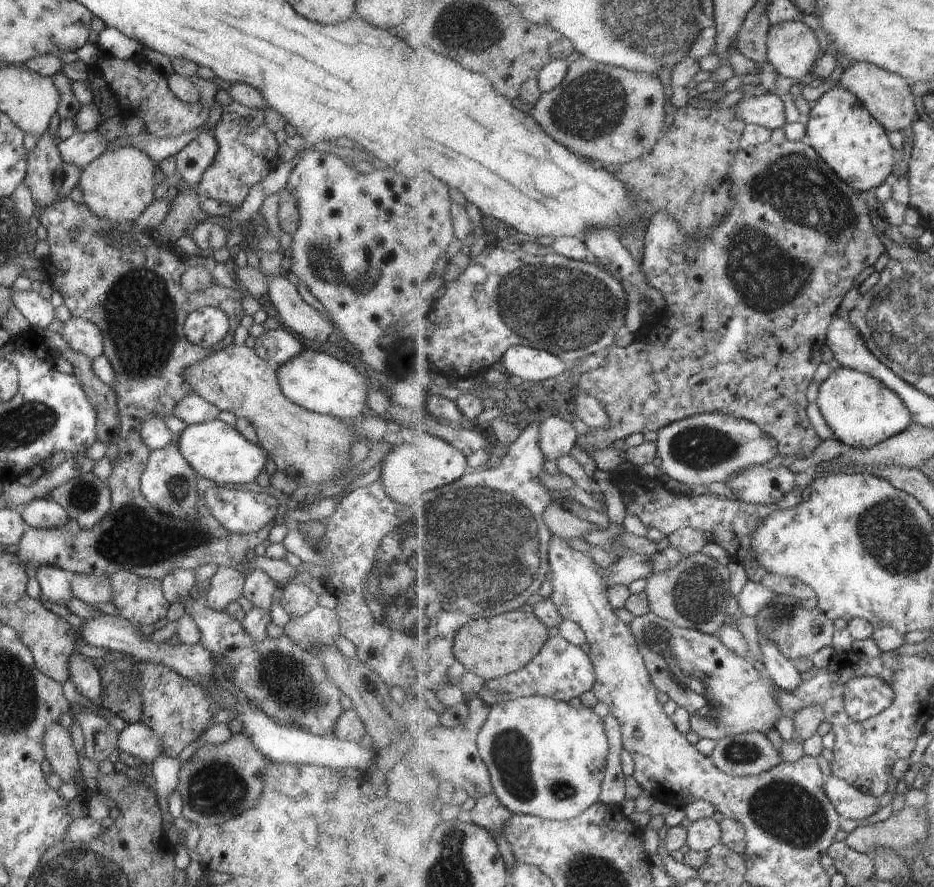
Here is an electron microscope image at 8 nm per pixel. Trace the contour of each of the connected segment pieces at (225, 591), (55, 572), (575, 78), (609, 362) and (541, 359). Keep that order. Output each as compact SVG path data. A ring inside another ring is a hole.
M218 566L210 578L210 585L204 602L208 609L222 611L225 606L242 595L244 576L240 568Z
M45 563L36 567L34 575L40 586L40 596L63 606L69 599L73 598L70 591L70 578L72 576L71 572Z
M581 56L576 61L570 64L567 76L565 80L555 90L548 93L542 93L542 97L539 102L533 106L531 114L535 117L535 120L544 128L544 131L559 144L567 147L571 152L577 153L580 157L591 159L593 161L601 161L606 165L618 166L638 159L640 156L650 153L655 148L658 140L663 136L661 128L663 128L663 122L665 122L665 103L667 101L664 91L664 84L662 79L656 79L649 73L638 73L628 68L621 68L617 65L610 65L600 63L590 58Z
M785 141L781 145L766 142L760 145L744 145L736 154L736 163L732 168L733 190L736 192L736 208L729 220L725 220L725 224L721 224L721 228L713 228L713 232L709 232L709 238L705 238L703 242L697 242L696 238L687 237L677 221L673 220L669 213L661 213L654 216L648 226L645 237L645 250L642 267L646 272L648 284L659 290L662 294L667 308L661 312L663 320L655 320L651 326L657 334L657 342L655 342L655 334L649 336L651 330L645 330L643 334L647 336L637 336L635 338L635 346L631 344L629 348L610 346L605 351L608 356L603 366L597 367L592 371L586 371L581 374L576 388L585 389L589 394L596 396L600 401L604 402L608 417L610 418L610 427L604 429L589 429L588 433L578 437L578 443L575 444L581 450L588 453L593 450L605 450L611 446L617 445L622 439L627 438L633 432L658 431L674 422L703 413L721 412L726 415L753 421L760 425L766 433L774 436L778 440L779 454L791 456L793 454L799 456L799 459L811 458L811 454L819 444L822 444L821 438L817 436L813 424L809 422L807 416L807 388L813 382L815 370L819 368L819 364L823 362L822 347L826 344L826 334L829 325L836 317L837 310L845 298L845 294L854 287L857 277L869 267L872 267L879 256L883 256L887 252L887 248L883 246L883 242L877 238L877 231L869 220L869 208L867 204L859 198L859 191L849 186L838 174L827 164L815 148L806 145L803 141ZM661 332L667 332L667 338L663 340Z
M521 345L509 348L501 362L502 370L532 383L557 378L568 367L564 360L553 353Z

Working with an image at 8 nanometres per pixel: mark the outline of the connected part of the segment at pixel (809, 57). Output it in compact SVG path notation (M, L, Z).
M785 21L771 26L766 43L767 62L787 78L809 74L823 53L817 36L802 21Z

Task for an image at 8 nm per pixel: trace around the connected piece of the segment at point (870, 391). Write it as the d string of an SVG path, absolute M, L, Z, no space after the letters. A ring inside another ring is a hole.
M839 367L819 387L816 401L826 424L844 447L870 449L907 431L915 422L905 401L883 381L869 373Z

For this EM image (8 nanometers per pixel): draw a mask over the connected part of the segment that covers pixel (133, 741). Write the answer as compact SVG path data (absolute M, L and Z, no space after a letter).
M139 722L127 723L118 731L116 746L119 752L127 752L144 763L150 763L162 754L157 736Z

